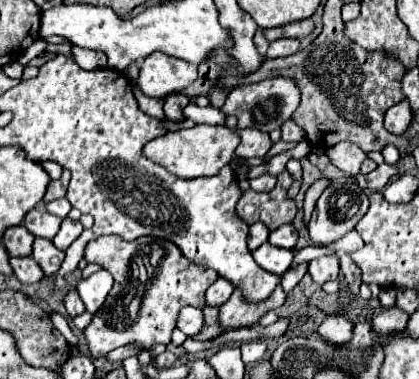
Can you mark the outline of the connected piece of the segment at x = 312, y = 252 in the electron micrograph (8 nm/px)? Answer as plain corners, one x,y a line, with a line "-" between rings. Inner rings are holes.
308,246
308,248
300,250
300,252
296,252
296,256
294,256
294,266
296,266
298,262
304,262
304,260
306,260
306,262
310,262
310,260
314,260
314,258
330,254
335,255
335,252
326,248
326,246

